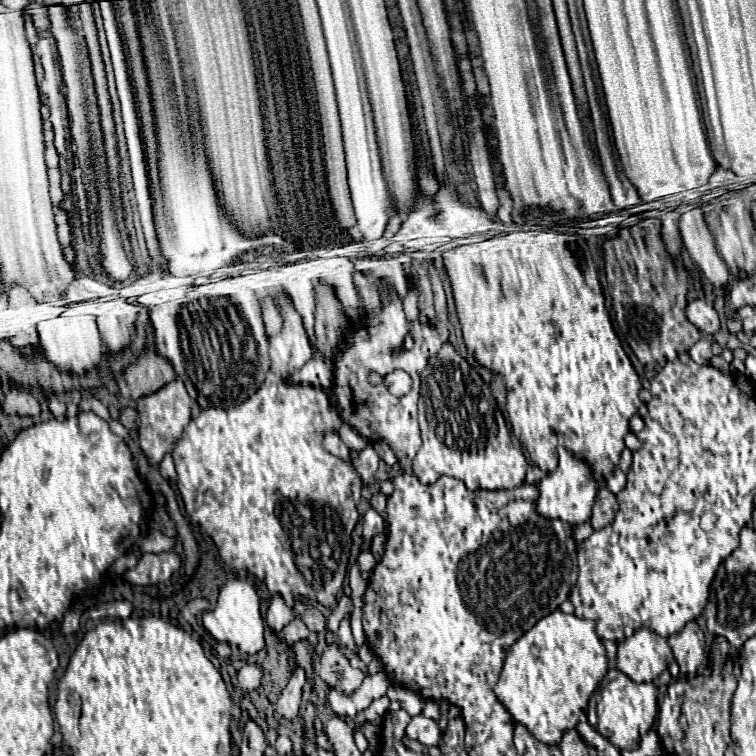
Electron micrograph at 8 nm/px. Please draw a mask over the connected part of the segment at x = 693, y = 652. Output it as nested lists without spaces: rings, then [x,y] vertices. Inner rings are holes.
[[[689,622],[679,634],[669,636],[669,646],[673,650],[675,662],[679,664],[681,678],[697,676],[699,668],[705,662],[705,636],[697,622]]]

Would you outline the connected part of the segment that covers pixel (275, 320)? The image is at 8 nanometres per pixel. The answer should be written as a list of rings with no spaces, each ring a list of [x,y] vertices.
[[[263,298],[261,300],[261,310],[263,310],[263,322],[265,322],[265,334],[277,334],[281,330],[281,316],[277,310],[277,304],[273,298]]]

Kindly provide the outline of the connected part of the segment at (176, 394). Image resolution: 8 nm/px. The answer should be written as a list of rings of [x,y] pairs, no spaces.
[[[175,380],[175,382],[167,384],[167,386],[163,386],[161,390],[157,390],[155,394],[143,396],[137,402],[137,412],[139,412],[139,418],[141,418],[139,444],[141,444],[143,452],[145,452],[145,456],[149,458],[149,462],[159,466],[159,462],[173,448],[173,444],[177,440],[181,440],[183,428],[191,420],[191,398],[189,398],[183,382]]]

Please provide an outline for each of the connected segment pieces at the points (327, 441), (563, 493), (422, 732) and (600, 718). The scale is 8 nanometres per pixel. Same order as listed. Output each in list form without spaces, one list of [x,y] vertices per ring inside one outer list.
[[[327,434],[327,436],[323,438],[323,446],[325,446],[333,456],[337,456],[337,458],[349,462],[351,452],[347,450],[347,446],[341,442],[341,438],[339,438],[337,434]]]
[[[563,446],[557,448],[559,452],[559,466],[557,470],[549,472],[541,482],[539,482],[539,500],[537,500],[537,512],[541,516],[547,518],[561,518],[565,522],[569,522],[571,526],[587,522],[597,498],[597,492],[601,490],[601,482],[595,478],[595,474],[591,472],[591,466],[573,456],[569,450],[565,450]]]
[[[419,714],[419,716],[413,716],[413,720],[409,722],[407,736],[413,740],[419,740],[425,746],[441,746],[443,732],[439,728],[439,722]]]
[[[611,668],[589,700],[589,708],[587,708],[589,724],[619,750],[633,750],[637,748],[641,736],[647,734],[655,722],[657,716],[655,696],[657,696],[655,684],[651,682],[637,684],[617,668]]]

